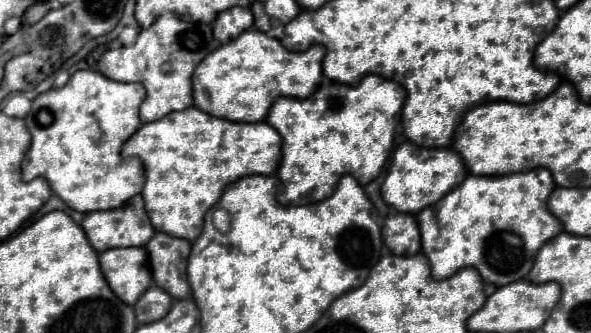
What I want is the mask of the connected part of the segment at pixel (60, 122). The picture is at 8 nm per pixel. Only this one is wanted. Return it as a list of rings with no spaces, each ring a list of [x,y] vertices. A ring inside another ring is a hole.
[[[78,70],[68,80],[66,86],[58,90],[48,90],[34,98],[32,110],[26,116],[26,126],[32,134],[32,146],[22,162],[22,178],[46,178],[52,192],[60,196],[70,208],[78,212],[96,212],[120,208],[132,196],[140,194],[144,188],[144,166],[138,158],[122,158],[122,144],[142,126],[138,118],[138,108],[146,96],[142,84],[122,84],[114,82],[100,72]]]

